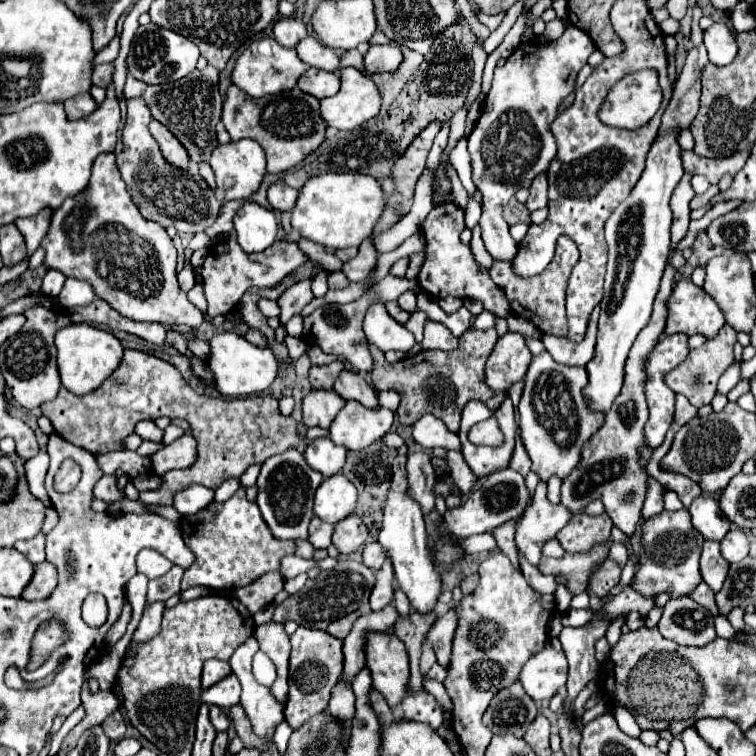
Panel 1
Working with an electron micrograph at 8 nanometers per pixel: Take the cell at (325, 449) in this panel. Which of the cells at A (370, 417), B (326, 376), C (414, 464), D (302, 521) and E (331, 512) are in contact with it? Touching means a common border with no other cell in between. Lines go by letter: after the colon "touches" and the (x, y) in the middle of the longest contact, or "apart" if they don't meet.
A: touches (337, 443)
B: apart
C: apart
D: touches (311, 467)
E: touches (333, 474)

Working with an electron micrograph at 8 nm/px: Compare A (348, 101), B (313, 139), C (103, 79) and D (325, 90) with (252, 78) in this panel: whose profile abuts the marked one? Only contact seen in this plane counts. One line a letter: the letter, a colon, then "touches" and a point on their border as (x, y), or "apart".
A: apart
B: touches (260, 96)
C: apart
D: touches (300, 76)

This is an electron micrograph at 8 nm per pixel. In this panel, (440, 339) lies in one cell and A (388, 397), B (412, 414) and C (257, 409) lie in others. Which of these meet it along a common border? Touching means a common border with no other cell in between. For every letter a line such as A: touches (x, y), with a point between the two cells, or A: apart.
A: apart
B: touches (443, 349)
C: apart

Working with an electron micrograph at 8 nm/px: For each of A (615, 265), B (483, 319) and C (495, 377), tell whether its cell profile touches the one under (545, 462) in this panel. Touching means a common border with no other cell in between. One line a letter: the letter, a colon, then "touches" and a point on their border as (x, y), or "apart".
A: touches (584, 394)
B: apart
C: touches (528, 368)

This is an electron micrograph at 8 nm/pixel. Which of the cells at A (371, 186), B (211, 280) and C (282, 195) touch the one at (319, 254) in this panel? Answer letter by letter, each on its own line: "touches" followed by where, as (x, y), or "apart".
A: touches (315, 242)
B: touches (300, 249)
C: apart

